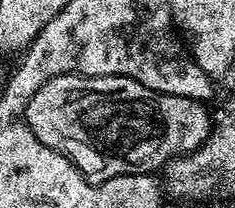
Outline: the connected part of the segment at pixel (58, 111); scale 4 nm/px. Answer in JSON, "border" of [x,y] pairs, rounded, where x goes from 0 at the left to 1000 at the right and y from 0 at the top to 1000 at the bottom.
{"border":[[[264,361],[260,370],[226,370],[191,409],[174,409],[174,428],[157,428],[157,447],[140,447],[140,466],[123,486],[106,567],[115,596],[132,606],[132,630],[191,697],[209,697],[243,736],[260,736],[323,803],[353,846],[391,870],[434,870],[443,861],[477,861],[502,841],[621,841],[660,832],[698,793],[736,764],[757,764],[766,745],[804,745],[838,721],[898,649],[898,601],[906,587],[902,538],[877,534],[868,500],[838,476],[804,466],[753,466],[749,457],[706,457],[702,447],[668,447],[651,428],[634,428],[617,409],[600,409],[583,389],[566,389],[549,370],[515,370],[511,361]]]}

